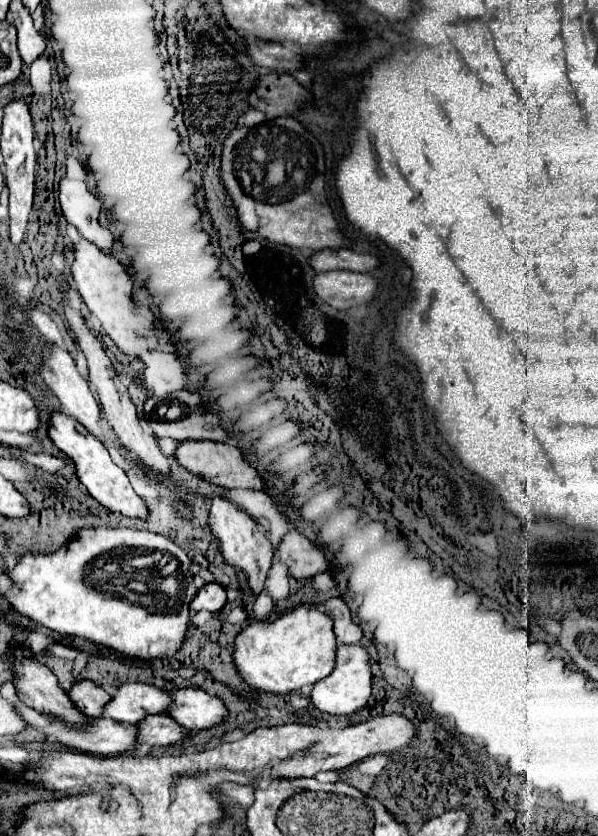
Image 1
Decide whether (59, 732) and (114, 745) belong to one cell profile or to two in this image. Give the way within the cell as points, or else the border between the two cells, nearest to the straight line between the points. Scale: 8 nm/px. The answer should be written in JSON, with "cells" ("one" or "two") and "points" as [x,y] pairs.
{"cells":"one","points":[[100,745]]}

